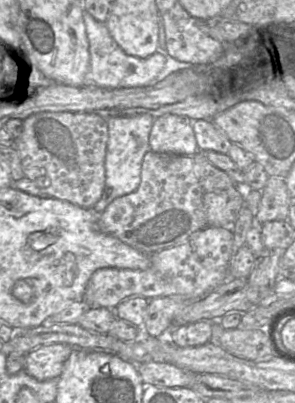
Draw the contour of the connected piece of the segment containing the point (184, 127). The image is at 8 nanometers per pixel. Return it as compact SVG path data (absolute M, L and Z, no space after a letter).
M166 114L154 119L149 145L158 154L195 155L199 149L192 120L184 116Z

